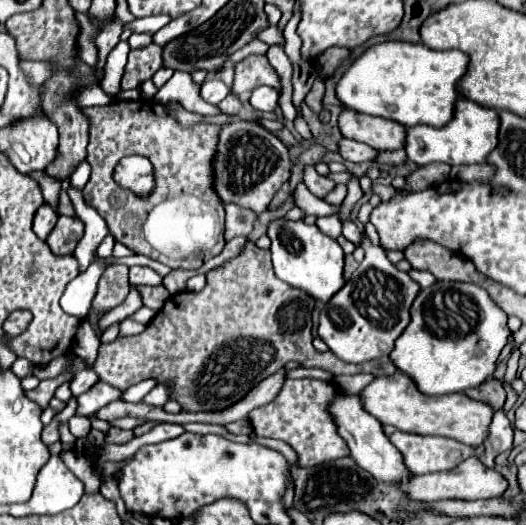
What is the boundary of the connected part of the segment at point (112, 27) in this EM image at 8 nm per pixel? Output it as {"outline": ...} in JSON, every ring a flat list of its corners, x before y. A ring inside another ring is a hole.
{"outline":[[113,20,111,24,103,24,99,36,97,36,97,48,99,48,99,60,103,60,103,64,99,64,99,68,95,68,97,72,103,72,105,66,105,58,107,54,113,50,113,46,119,42,119,36,123,32,123,24]]}

